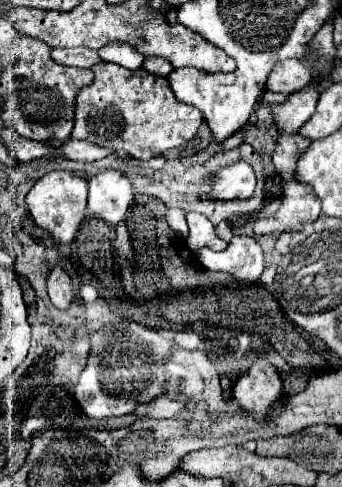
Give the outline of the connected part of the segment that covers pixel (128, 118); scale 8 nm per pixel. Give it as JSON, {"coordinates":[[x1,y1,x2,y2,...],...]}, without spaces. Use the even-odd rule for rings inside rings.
{"coordinates":[[98,62,92,72,96,74,92,84,76,94,74,124,100,124,98,146,122,150,128,156,146,162,196,136,202,124,200,110,176,102,164,76,152,76,144,68,132,72,112,62]]}

